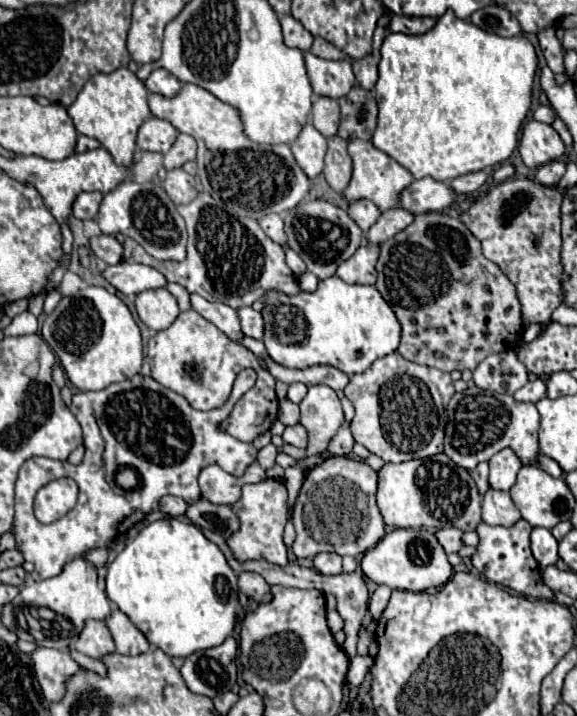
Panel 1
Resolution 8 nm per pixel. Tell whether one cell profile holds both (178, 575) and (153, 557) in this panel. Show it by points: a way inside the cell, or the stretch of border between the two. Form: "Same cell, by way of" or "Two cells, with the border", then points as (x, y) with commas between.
Same cell, by way of (163, 565)

